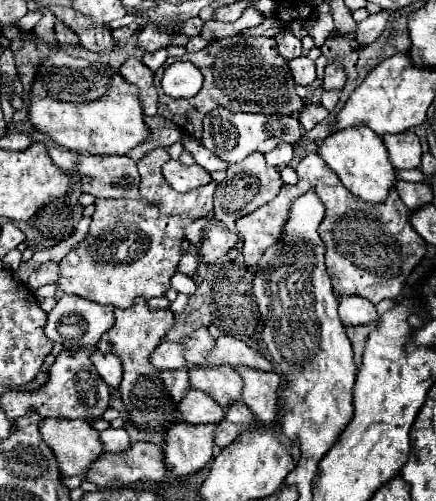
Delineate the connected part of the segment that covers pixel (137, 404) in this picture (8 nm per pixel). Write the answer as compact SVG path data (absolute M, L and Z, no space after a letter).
M146 299L134 301L130 309L114 309L116 323L114 327L102 335L98 349L102 353L114 353L122 361L124 379L120 383L122 401L126 403L126 411L130 413L130 421L138 427L160 427L166 429L170 423L182 421L178 407L168 397L162 381L158 379L158 371L150 365L150 353L160 345L162 337L174 325L174 315L170 309L152 309Z

